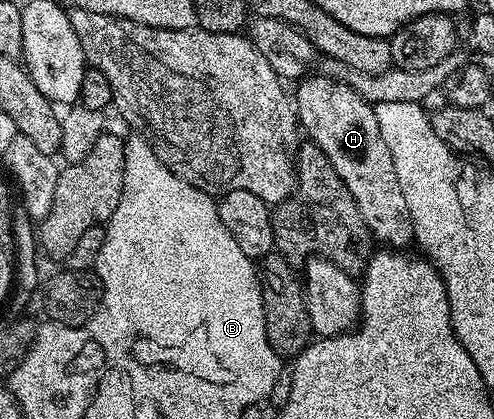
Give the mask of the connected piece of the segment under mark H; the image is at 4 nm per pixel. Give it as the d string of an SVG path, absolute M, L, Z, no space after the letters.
M307 76L293 90L293 105L297 121L306 137L328 158L331 167L343 181L361 212L361 220L368 226L376 243L402 251L417 238L415 226L405 205L397 168L393 168L391 146L385 144L377 124L375 106L361 97L338 77L311 78Z

